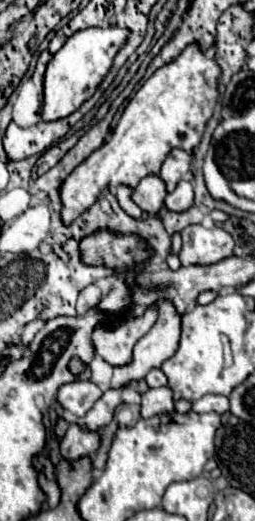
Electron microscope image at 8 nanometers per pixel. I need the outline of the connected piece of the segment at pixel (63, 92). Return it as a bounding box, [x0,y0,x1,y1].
[42,26,130,120]

